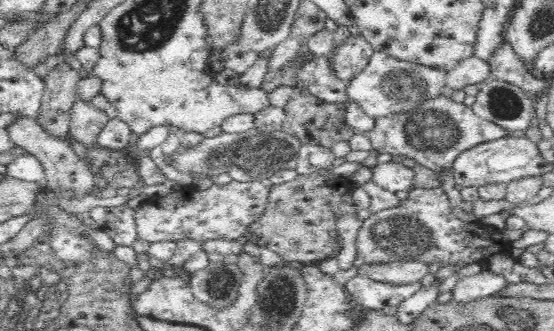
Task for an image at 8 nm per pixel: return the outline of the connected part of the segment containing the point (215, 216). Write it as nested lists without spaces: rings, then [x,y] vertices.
[[[266,177],[222,185],[215,183],[206,190],[199,190],[195,184],[186,185],[166,196],[150,196],[135,210],[137,234],[140,240],[150,243],[178,243],[189,238],[203,246],[210,240],[238,240],[240,236],[245,236],[248,226],[264,214],[272,185]]]

